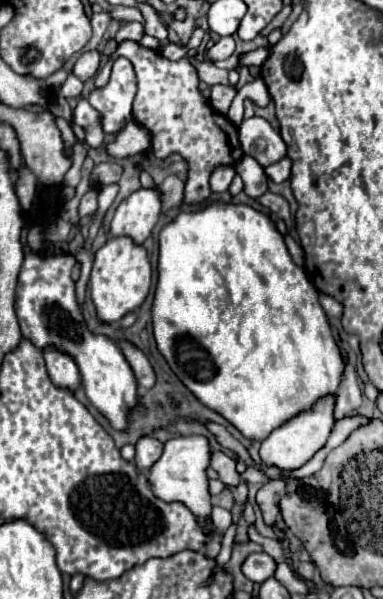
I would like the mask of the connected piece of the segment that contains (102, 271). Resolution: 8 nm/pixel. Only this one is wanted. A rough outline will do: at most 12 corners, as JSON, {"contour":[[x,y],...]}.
{"contour":[[109,238],[91,270],[103,322],[137,310],[151,288],[147,250]]}

